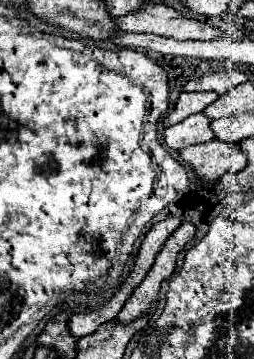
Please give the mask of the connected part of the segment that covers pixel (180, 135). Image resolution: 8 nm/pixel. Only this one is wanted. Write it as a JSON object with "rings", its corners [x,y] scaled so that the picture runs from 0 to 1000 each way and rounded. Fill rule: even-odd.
{"rings":[[[795,312],[756,318],[709,345],[646,362],[646,396],[661,412],[685,412],[685,418],[709,418],[724,407],[803,401],[827,390],[843,390],[843,373],[827,368],[827,340]]]}

